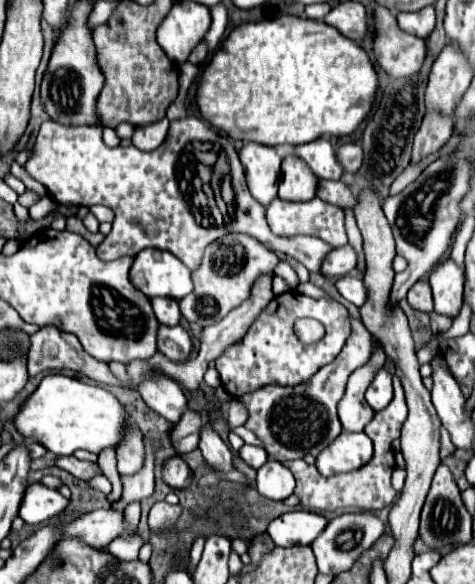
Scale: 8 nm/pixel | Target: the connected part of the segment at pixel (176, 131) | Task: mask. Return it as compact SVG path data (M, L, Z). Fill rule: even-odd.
M185 116L181 120L173 120L169 126L167 140L151 152L143 152L131 146L117 146L109 148L103 142L103 132L97 124L93 126L63 126L55 120L47 120L41 124L41 132L33 146L31 158L25 162L25 172L41 182L49 196L57 204L71 204L71 206L93 206L103 204L115 212L113 230L107 238L97 246L97 256L101 260L115 260L121 256L137 256L145 248L159 248L173 252L189 270L197 270L201 266L203 250L217 238L223 238L229 232L247 234L269 250L281 252L305 264L309 272L319 272L319 264L323 256L331 250L319 238L311 236L293 236L283 238L275 236L265 222L265 206L261 206L247 188L245 172L239 162L237 150L229 142L227 136L211 128L211 124L199 116ZM191 142L217 142L221 144L223 152L227 154L231 166L231 184L235 190L235 220L229 226L209 226L203 228L189 210L189 204L183 198L179 180L177 180L177 160L185 146Z

